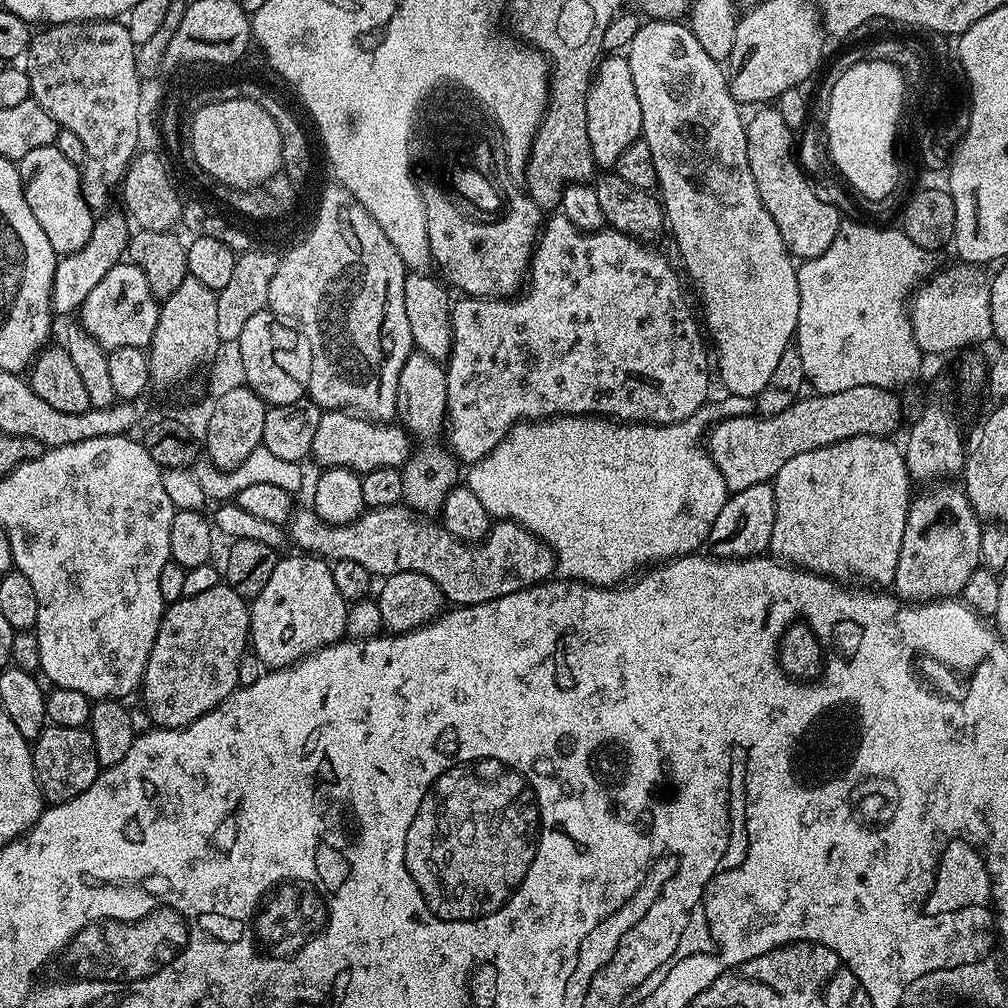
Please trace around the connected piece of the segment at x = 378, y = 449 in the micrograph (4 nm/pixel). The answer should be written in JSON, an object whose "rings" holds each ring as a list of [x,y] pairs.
{"rings":[[[324,410],[314,433],[311,459],[317,460],[321,469],[348,468],[357,474],[379,468],[403,469],[410,455],[408,443],[410,437],[399,423],[369,420],[348,410]]]}

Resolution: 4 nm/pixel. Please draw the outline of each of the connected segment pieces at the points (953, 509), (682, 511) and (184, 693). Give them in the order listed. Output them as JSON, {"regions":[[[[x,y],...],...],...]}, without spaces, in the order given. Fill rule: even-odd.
{"regions":[[[[940,482],[911,501],[899,551],[897,573],[891,587],[901,600],[947,600],[963,593],[974,570],[981,567],[982,521],[970,506],[968,495],[956,482]]],[[[728,394],[723,398],[725,400],[720,400],[717,404],[705,403],[704,407],[698,409],[690,419],[677,424],[629,424],[609,420],[603,416],[553,416],[539,422],[518,423],[506,434],[506,438],[502,438],[502,442],[498,442],[498,446],[494,446],[491,454],[467,469],[466,487],[474,490],[476,497],[482,501],[482,506],[486,506],[489,516],[496,520],[518,522],[540,540],[545,540],[556,552],[558,572],[563,579],[580,580],[584,584],[596,584],[600,588],[619,586],[649,566],[659,566],[675,560],[678,556],[699,553],[705,547],[710,526],[714,526],[714,518],[718,518],[718,510],[722,510],[730,493],[702,441],[710,426],[717,420],[726,420],[729,416],[747,416],[750,412],[749,397]]],[[[224,582],[205,590],[203,594],[184,595],[181,600],[175,600],[165,607],[154,646],[150,650],[150,658],[146,662],[142,685],[142,707],[147,710],[155,727],[185,728],[190,722],[202,718],[202,714],[217,708],[231,692],[236,691],[239,660],[250,644],[249,615],[249,601],[240,597]]]]}

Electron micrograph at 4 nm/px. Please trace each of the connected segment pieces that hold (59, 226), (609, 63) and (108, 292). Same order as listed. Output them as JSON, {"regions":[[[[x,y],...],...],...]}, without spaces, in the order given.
{"regions":[[[[51,144],[30,150],[26,158],[19,160],[18,167],[20,179],[24,181],[26,206],[34,210],[34,218],[38,218],[38,226],[42,226],[46,238],[50,238],[50,246],[54,246],[57,257],[82,250],[82,246],[90,242],[94,214],[80,189],[79,167]]],[[[605,55],[596,65],[586,98],[586,134],[590,134],[592,157],[600,166],[615,166],[626,146],[642,136],[642,106],[634,90],[627,55]]],[[[121,262],[112,267],[110,274],[106,274],[90,294],[86,294],[78,309],[79,316],[82,327],[106,350],[122,346],[147,349],[158,326],[160,304],[140,267],[131,262]]]]}

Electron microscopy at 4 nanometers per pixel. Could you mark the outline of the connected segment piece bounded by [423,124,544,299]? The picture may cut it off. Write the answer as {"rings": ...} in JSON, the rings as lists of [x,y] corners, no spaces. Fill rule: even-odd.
{"rings":[[[494,124],[494,127],[497,133],[494,150],[498,150],[500,155],[501,169],[492,178],[499,182],[505,207],[493,225],[461,220],[457,210],[445,203],[443,196],[432,189],[423,196],[427,210],[427,242],[432,260],[440,268],[439,275],[449,287],[473,299],[510,298],[523,287],[536,237],[544,222],[543,209],[530,198],[524,187],[527,159],[518,159],[517,153],[513,151],[513,137],[508,127],[504,124]]]}

